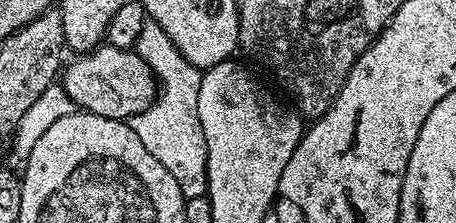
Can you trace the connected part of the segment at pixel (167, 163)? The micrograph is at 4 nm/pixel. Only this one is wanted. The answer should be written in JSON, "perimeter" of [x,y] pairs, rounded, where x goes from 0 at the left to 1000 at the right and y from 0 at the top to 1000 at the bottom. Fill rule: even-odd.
{"perimeter":[[[331,85],[318,94],[294,229],[331,300],[346,368],[346,413],[336,471],[281,529],[281,565],[303,623],[311,623],[320,677],[329,677],[329,695],[338,695],[338,713],[346,713],[346,731],[355,731],[355,749],[390,803],[390,839],[406,892],[450,879],[456,861],[456,682],[443,552],[434,534],[441,314],[404,260],[399,229],[382,211],[373,157],[364,157],[364,139],[355,139],[355,121]]]}

